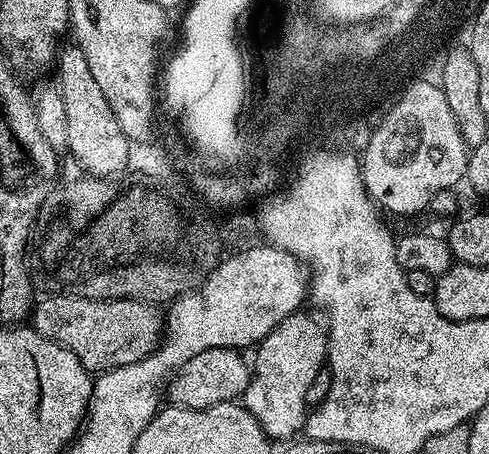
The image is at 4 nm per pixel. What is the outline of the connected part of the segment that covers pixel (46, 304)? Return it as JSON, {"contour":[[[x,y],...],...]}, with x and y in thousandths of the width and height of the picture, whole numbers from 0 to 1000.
{"contour":[[[98,645],[88,652],[90,661],[67,674],[61,696],[63,718],[74,722],[86,742],[110,749],[119,760],[133,764],[170,808],[182,819],[202,822],[225,817],[233,808],[247,808],[260,800],[272,800],[315,771],[327,758],[331,740],[319,731],[317,696],[292,678],[280,676],[276,665],[223,667],[219,663],[170,661],[164,654],[133,650],[129,645]]]}

